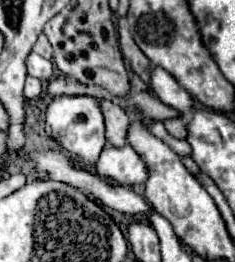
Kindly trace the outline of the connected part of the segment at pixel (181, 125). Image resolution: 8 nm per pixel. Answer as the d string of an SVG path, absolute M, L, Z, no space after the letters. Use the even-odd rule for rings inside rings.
M168 118L164 120L164 126L168 130L168 134L172 134L178 140L186 140L188 130L186 130L186 122L182 118Z

